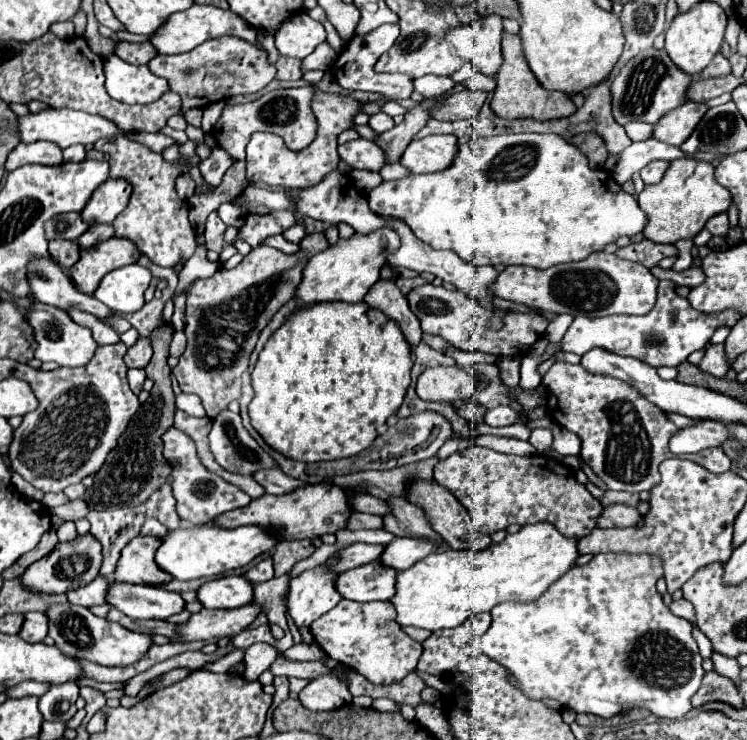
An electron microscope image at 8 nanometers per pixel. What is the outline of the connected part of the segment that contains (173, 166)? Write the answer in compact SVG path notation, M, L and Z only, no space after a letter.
M129 137L115 139L113 143L97 143L97 151L109 155L109 177L127 179L133 187L129 205L113 221L115 237L125 237L137 245L137 249L147 255L153 263L161 267L175 267L179 261L187 261L197 245L197 235L189 223L189 203L181 201L175 189L177 177L183 173L183 163L197 155L197 143L187 141L179 147L181 159L175 163L165 161L159 153L151 151L143 143L131 141Z

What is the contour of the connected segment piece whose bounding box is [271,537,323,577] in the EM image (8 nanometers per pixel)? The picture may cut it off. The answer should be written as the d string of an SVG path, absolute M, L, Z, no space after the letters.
M319 537L315 539L303 539L303 541L281 541L275 549L273 549L273 567L275 567L275 575L285 575L291 571L291 567L309 557L323 541Z

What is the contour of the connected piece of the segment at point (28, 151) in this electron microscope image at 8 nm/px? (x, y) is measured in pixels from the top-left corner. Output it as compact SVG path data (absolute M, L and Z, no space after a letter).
M35 141L35 143L19 143L5 163L7 171L13 171L21 165L37 163L37 165L59 165L63 163L63 149L55 147L55 143Z

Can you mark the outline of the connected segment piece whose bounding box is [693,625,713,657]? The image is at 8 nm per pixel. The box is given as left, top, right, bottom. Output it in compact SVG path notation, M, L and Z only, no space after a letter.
M693 625L693 639L697 641L697 645L699 645L699 651L701 651L701 655L703 657L711 657L711 641L697 629L697 625Z

